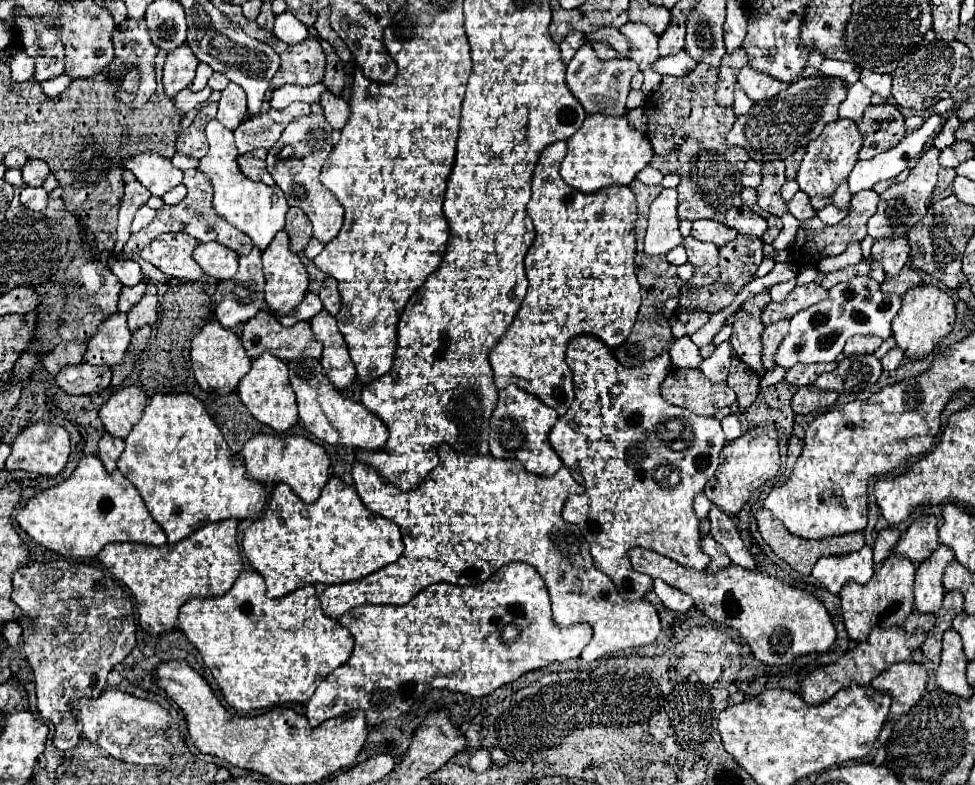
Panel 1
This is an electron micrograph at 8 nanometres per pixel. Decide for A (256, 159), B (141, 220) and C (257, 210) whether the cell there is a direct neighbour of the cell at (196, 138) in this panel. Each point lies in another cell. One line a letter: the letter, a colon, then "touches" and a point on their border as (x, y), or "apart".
A: apart
B: apart
C: touches (206, 139)

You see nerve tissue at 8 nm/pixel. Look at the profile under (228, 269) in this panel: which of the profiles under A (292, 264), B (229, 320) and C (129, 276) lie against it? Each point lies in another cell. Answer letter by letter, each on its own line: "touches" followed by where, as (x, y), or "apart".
A: apart
B: touches (236, 272)
C: apart

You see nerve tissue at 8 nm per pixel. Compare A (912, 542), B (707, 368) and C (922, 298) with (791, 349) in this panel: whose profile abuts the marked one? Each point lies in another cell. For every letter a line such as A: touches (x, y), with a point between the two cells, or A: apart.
A: apart
B: apart
C: touches (896, 316)

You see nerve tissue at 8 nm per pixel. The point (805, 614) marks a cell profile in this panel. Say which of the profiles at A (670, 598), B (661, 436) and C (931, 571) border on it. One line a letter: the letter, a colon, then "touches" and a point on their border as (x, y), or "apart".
A: touches (676, 589)
B: touches (661, 554)
C: apart

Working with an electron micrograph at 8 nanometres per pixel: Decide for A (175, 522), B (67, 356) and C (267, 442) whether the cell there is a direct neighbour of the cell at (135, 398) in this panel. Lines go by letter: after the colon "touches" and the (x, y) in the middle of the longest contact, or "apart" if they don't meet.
A: touches (137, 421)
B: apart
C: apart

